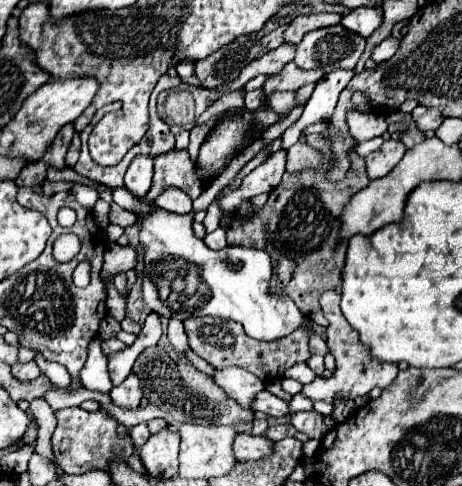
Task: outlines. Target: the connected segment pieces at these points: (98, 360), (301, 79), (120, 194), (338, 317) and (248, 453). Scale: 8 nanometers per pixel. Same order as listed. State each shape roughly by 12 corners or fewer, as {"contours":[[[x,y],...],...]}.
{"contours":[[[100,339],[90,343],[90,353],[80,381],[86,389],[110,391],[108,361]],[[288,63],[268,77],[264,93],[297,91],[318,82],[322,69],[303,70]],[[125,187],[110,189],[114,202],[123,209],[149,214],[151,208],[139,203]],[[340,293],[320,297],[338,371],[304,385],[312,401],[354,399],[388,387],[398,365],[372,357],[340,311]],[[238,433],[234,459],[250,461],[270,455],[274,443],[266,437]]]}

